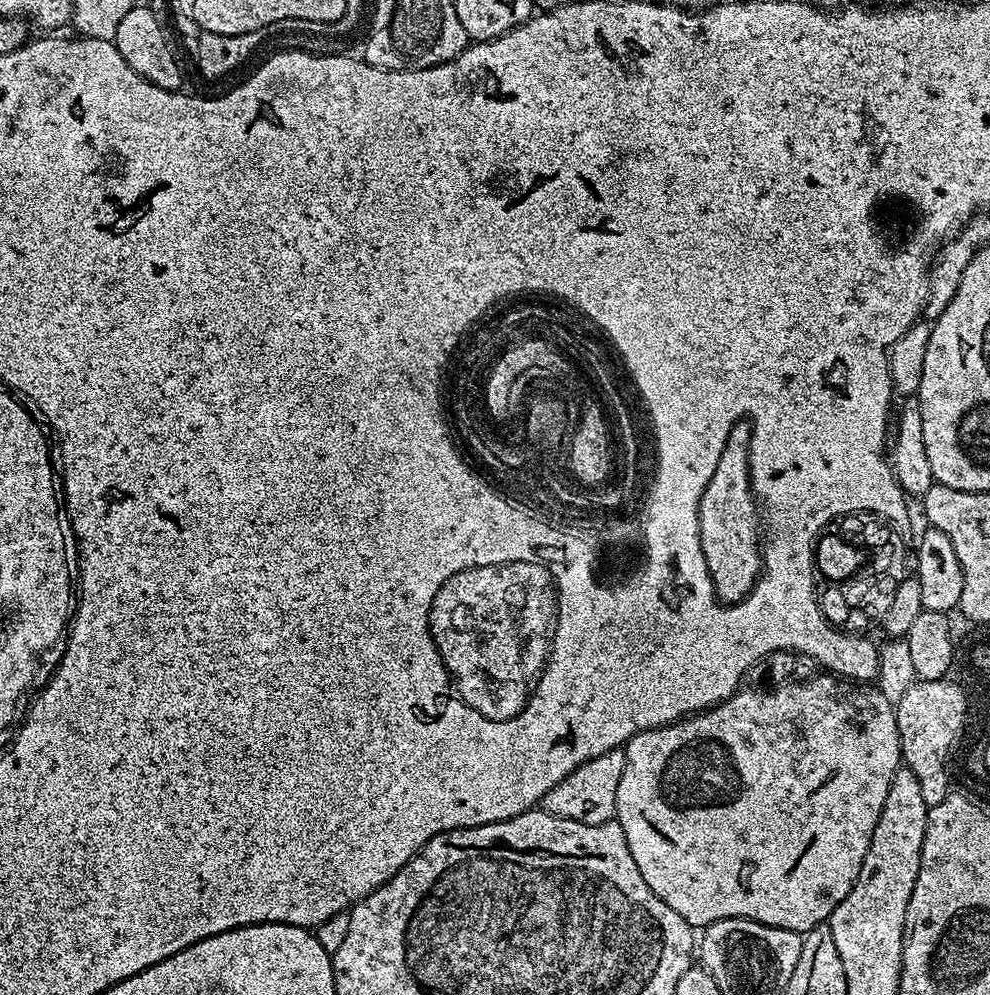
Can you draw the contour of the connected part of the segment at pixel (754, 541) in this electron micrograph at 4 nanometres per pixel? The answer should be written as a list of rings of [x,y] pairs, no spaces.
[[[747,422],[735,424],[726,438],[722,458],[702,490],[698,506],[698,530],[702,554],[720,603],[737,604],[744,599],[760,578],[762,571],[762,512],[754,495],[754,480],[748,477],[748,460],[752,426]]]

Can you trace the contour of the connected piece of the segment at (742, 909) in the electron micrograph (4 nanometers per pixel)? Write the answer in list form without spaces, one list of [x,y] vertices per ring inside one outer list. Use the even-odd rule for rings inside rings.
[[[817,674],[811,680],[789,682],[769,689],[769,692],[763,692],[760,688],[741,687],[730,699],[712,708],[685,716],[674,724],[640,732],[624,748],[626,766],[618,782],[614,819],[626,834],[630,854],[634,854],[638,870],[642,870],[642,878],[646,878],[646,886],[650,886],[650,890],[654,890],[674,914],[682,914],[686,923],[696,930],[726,918],[753,920],[801,934],[825,923],[838,902],[850,894],[858,870],[862,870],[874,826],[878,826],[882,814],[882,802],[886,802],[890,782],[902,767],[896,709],[879,688],[846,680],[836,674]]]

